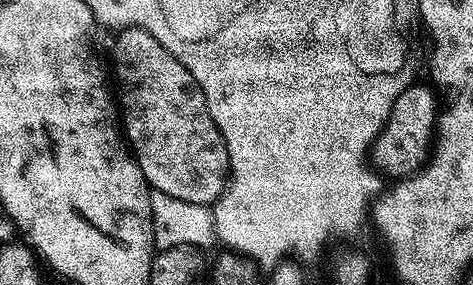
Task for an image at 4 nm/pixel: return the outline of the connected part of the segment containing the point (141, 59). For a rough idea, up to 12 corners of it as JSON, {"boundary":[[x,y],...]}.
{"boundary":[[120,30],[119,121],[150,190],[212,206],[229,156],[195,75]]}

